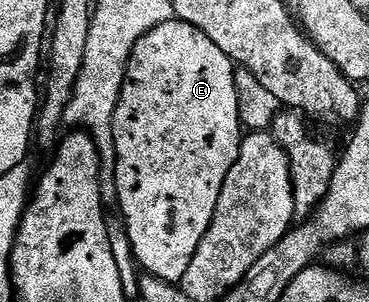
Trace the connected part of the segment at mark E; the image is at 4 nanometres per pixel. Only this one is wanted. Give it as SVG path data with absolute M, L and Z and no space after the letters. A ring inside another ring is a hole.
M174 18L155 26L155 30L151 30L147 34L143 34L143 38L139 38L129 59L125 78L125 85L119 94L119 106L115 106L115 118L113 119L115 150L117 151L119 212L129 231L133 257L136 258L138 265L150 276L166 280L168 284L180 285L183 274L187 274L187 266L191 266L191 258L195 258L195 250L199 250L199 242L203 242L203 234L207 234L207 230L211 226L215 206L219 206L219 194L223 190L223 182L227 178L231 166L235 166L235 158L239 158L243 125L239 110L239 98L237 97L235 65L227 54L223 54L223 50L219 50L219 46L215 46L215 42L211 42L211 38L207 38L207 34L203 34L187 22Z

